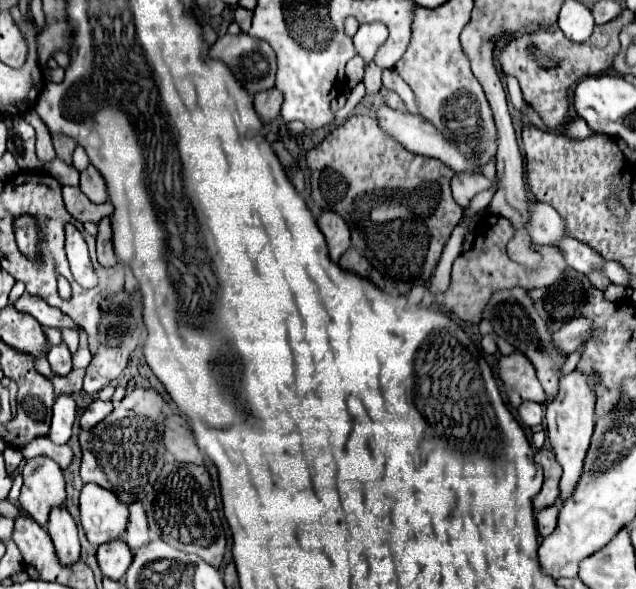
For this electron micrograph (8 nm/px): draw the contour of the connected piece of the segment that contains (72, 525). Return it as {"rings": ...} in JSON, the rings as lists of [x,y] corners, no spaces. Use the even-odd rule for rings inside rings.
{"rings":[[[54,508],[50,512],[48,534],[54,542],[60,564],[70,566],[70,564],[76,564],[80,560],[78,528],[76,528],[76,522],[72,520],[72,516],[66,508]]]}

